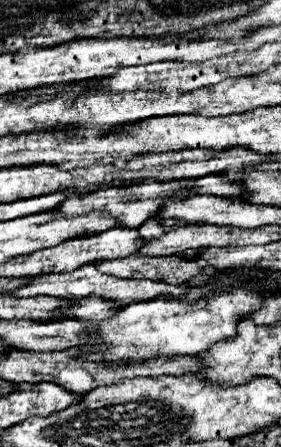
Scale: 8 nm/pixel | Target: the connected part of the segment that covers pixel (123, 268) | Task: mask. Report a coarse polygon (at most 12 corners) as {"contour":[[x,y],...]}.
{"contour":[[125,257],[103,261],[107,275],[183,285],[201,271],[197,259]]}

